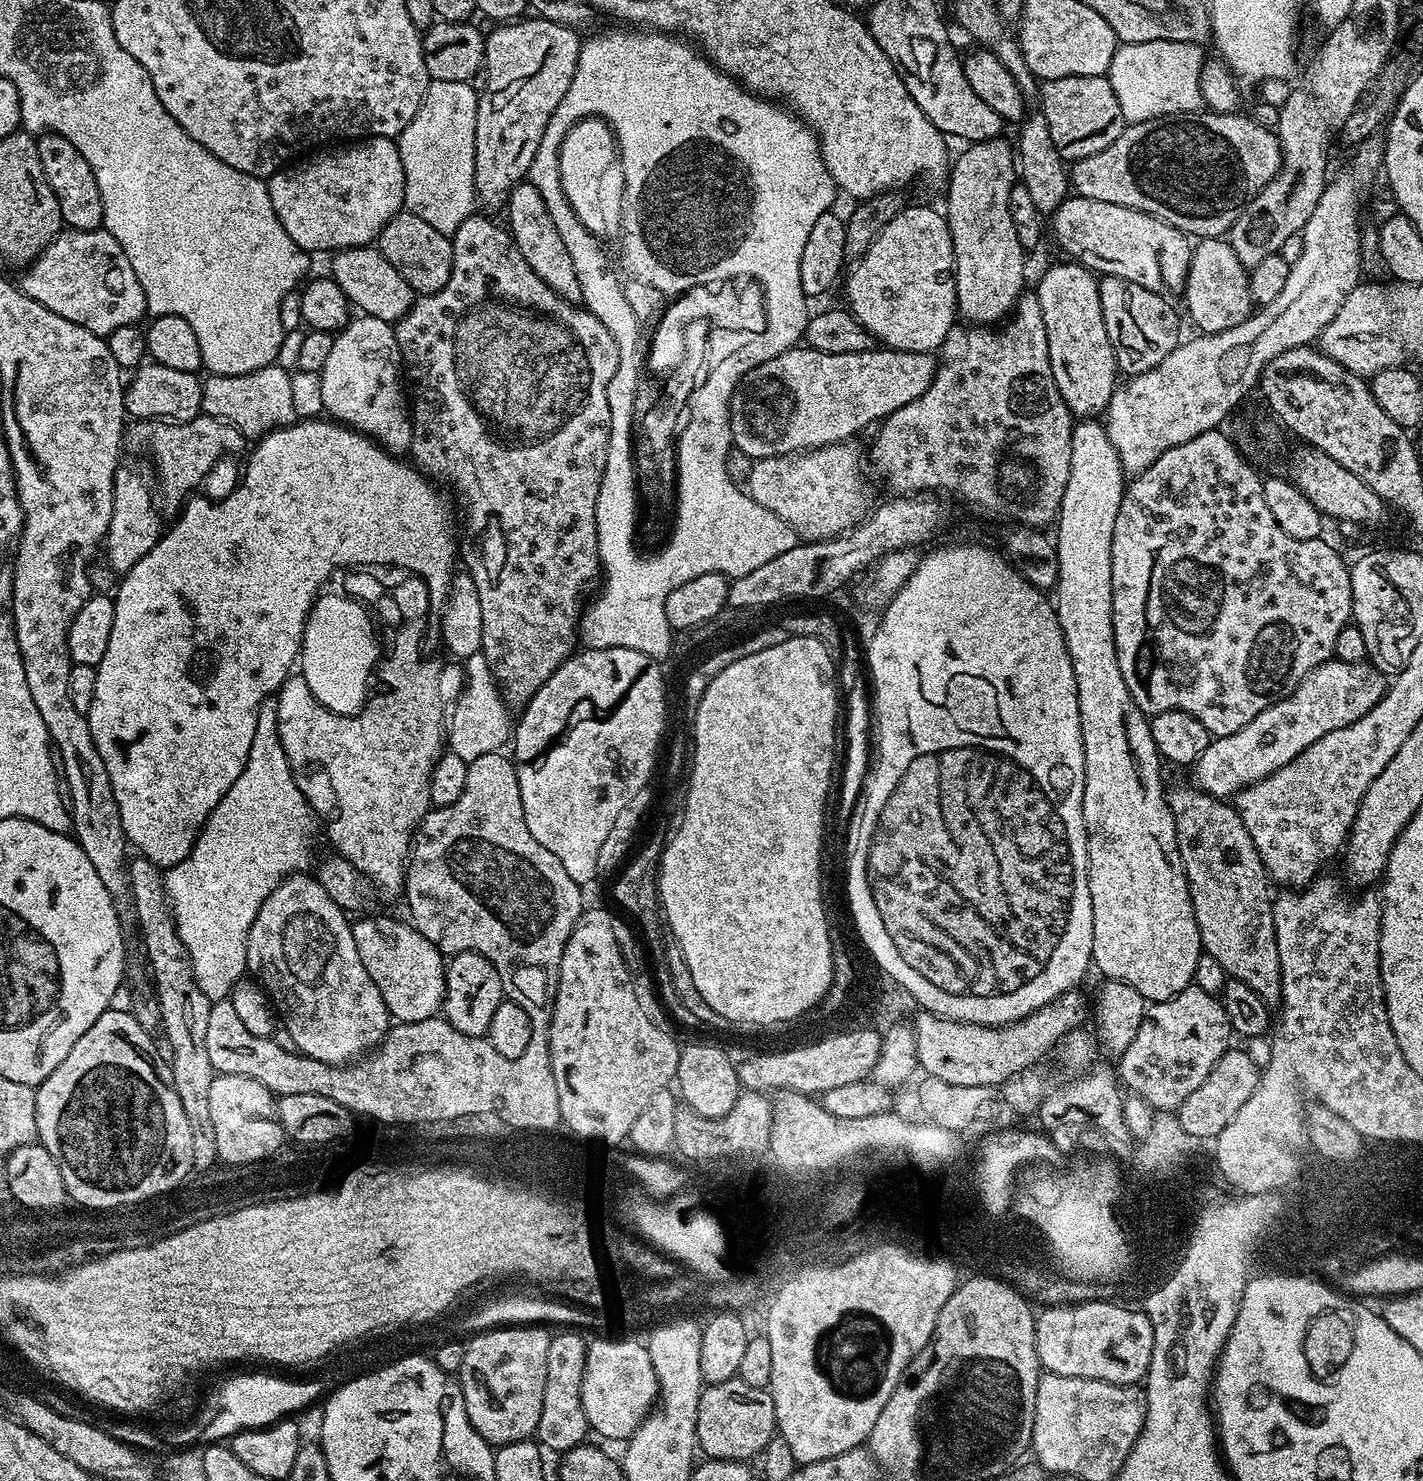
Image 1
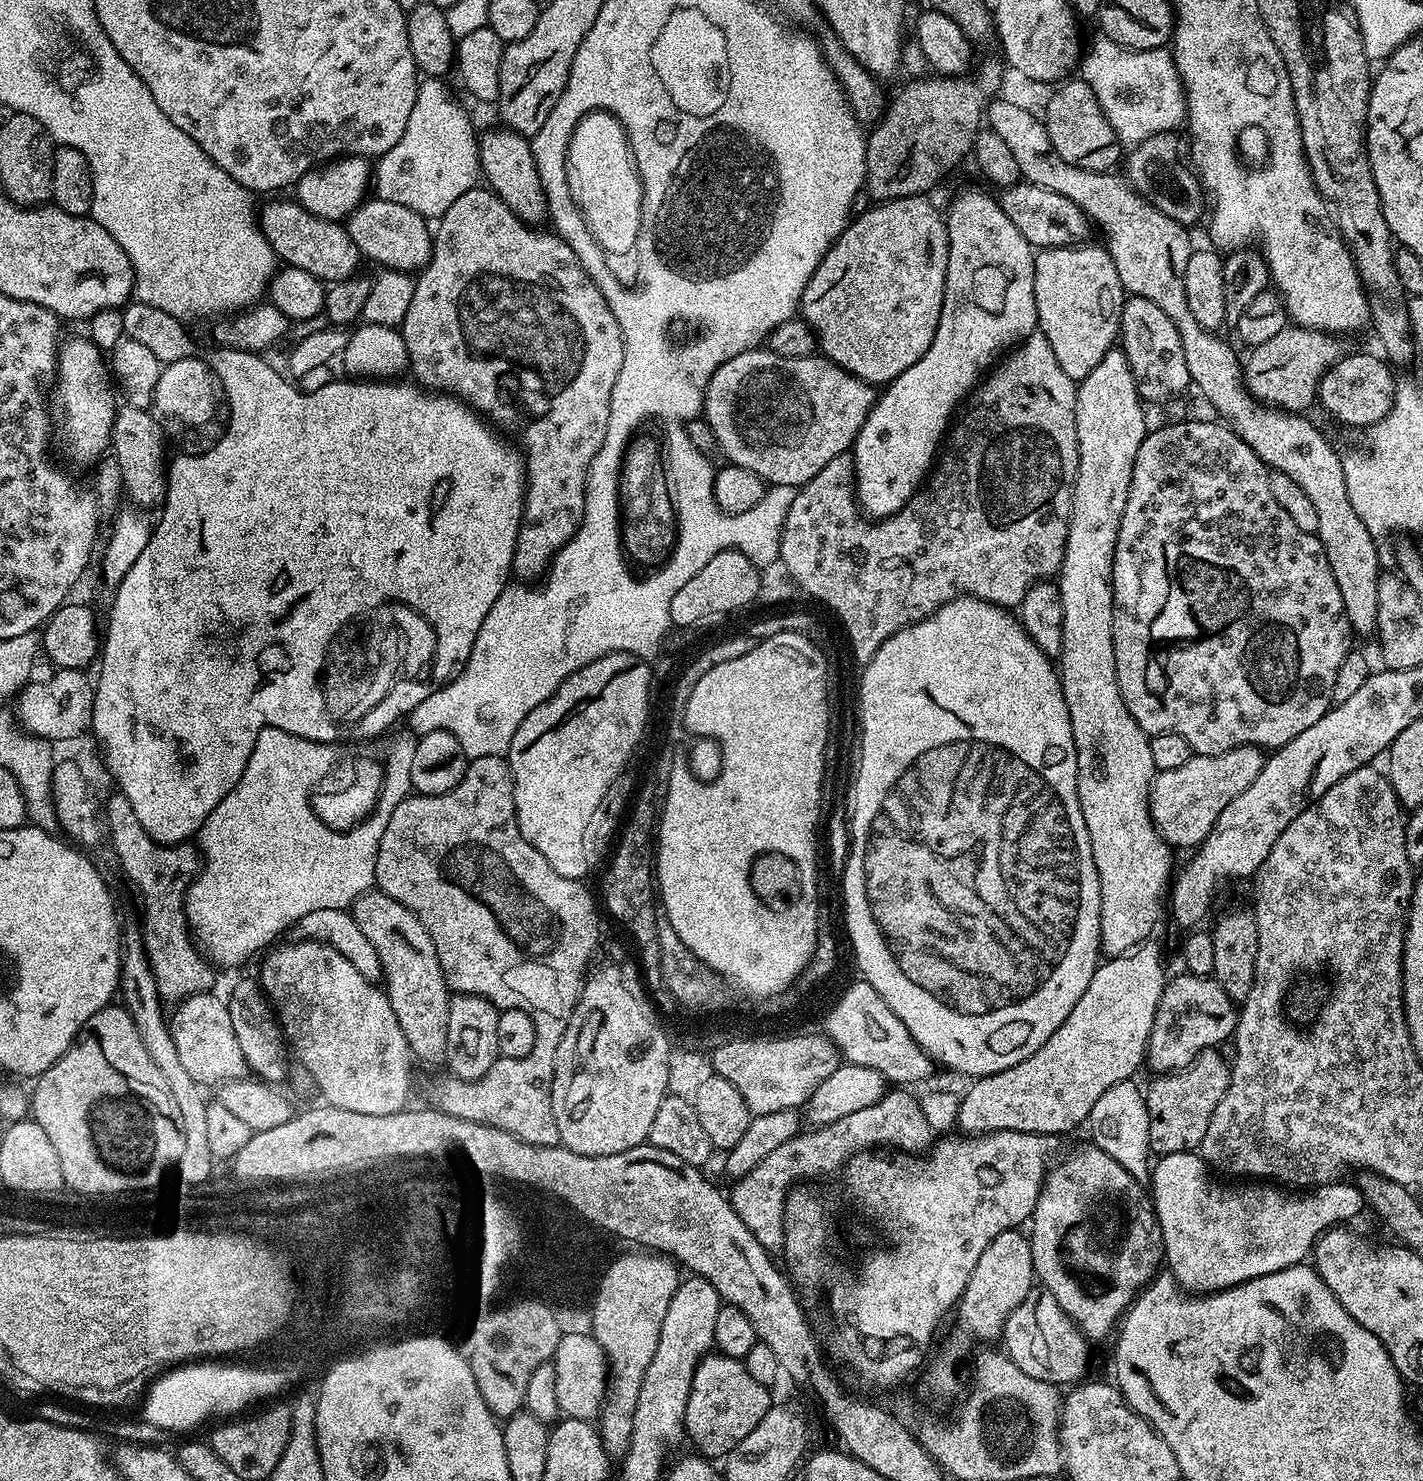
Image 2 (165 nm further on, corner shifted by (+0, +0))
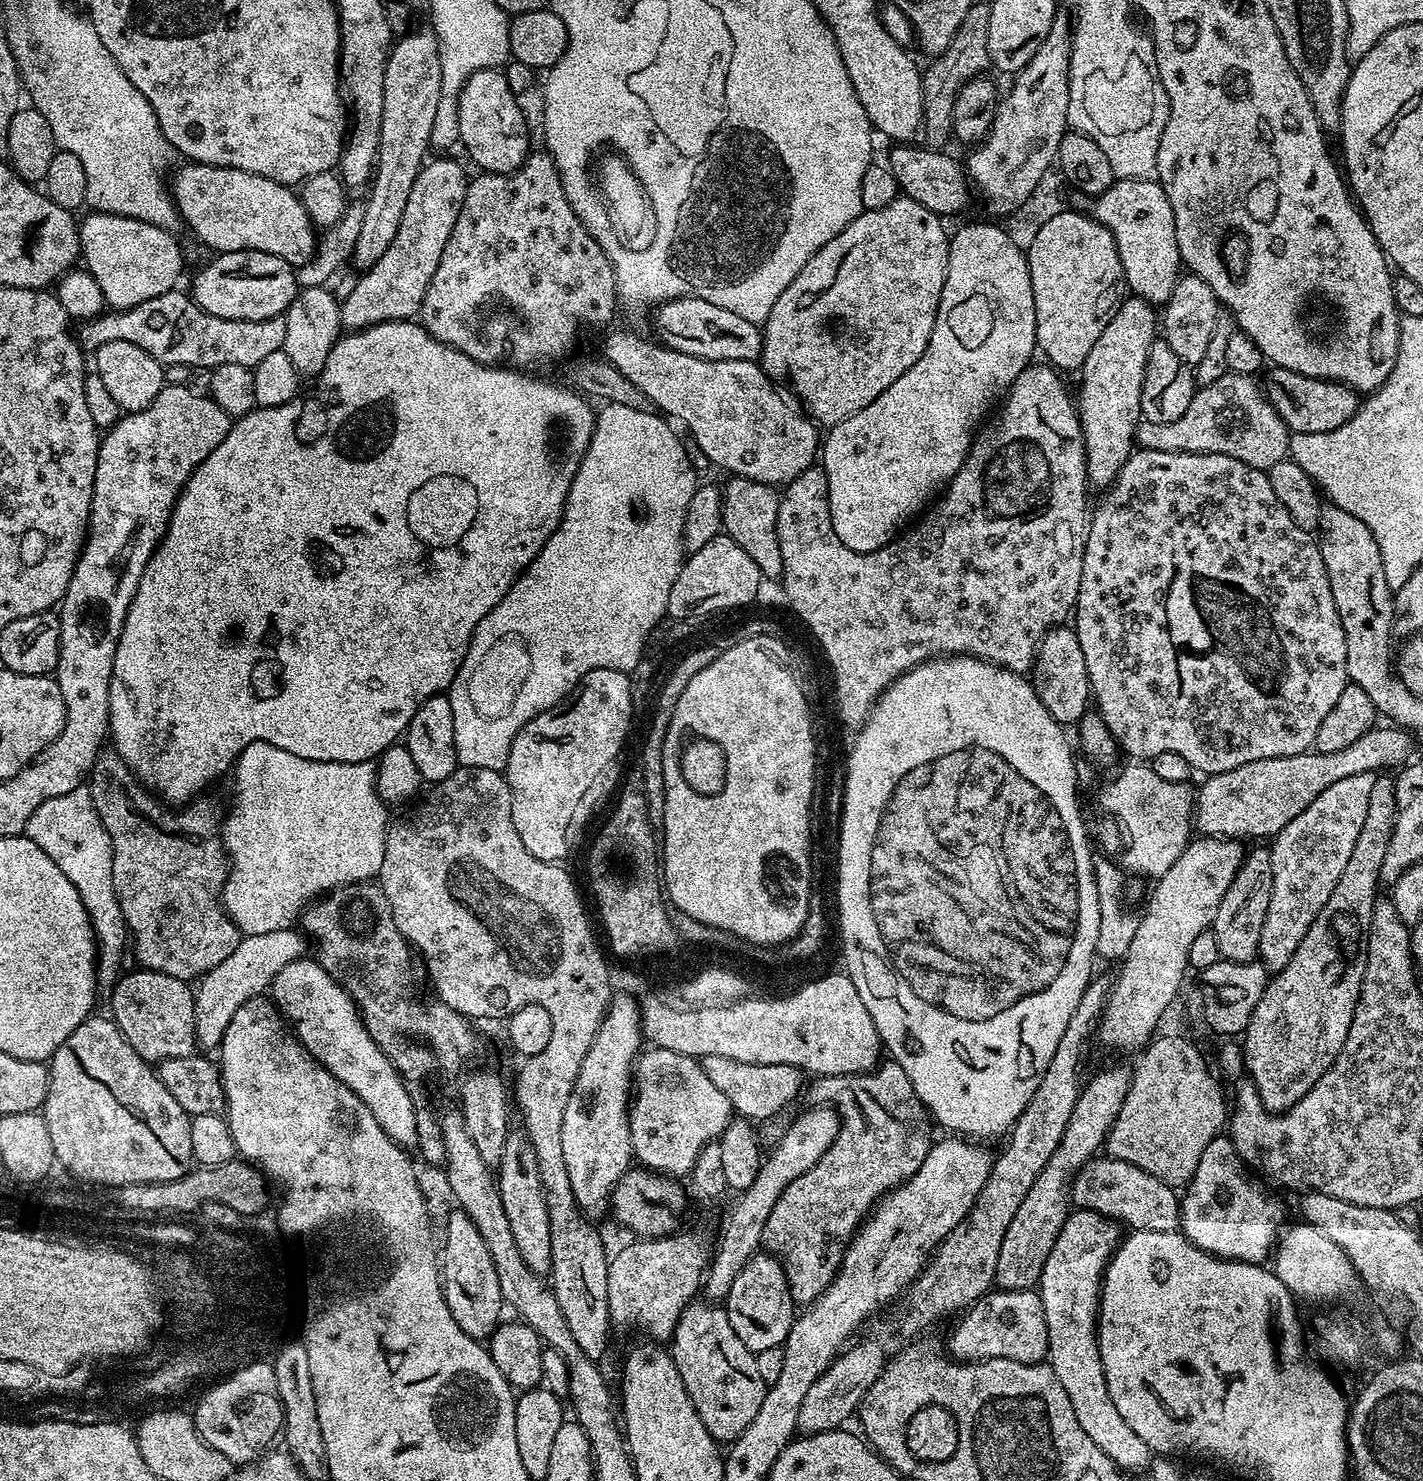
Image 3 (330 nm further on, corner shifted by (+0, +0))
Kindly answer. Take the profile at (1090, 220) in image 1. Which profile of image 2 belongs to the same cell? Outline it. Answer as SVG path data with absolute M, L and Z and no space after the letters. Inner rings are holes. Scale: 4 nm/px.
M1021 182L1003 189L999 201L1006 218L1010 218L1014 226L1018 226L1022 238L1026 238L1026 242L1030 242L1033 249L1071 248L1077 242L1089 239L1088 215L1074 202L1070 202L1070 198L1062 198L1062 194L1054 194L1054 190L1042 190L1042 186Z

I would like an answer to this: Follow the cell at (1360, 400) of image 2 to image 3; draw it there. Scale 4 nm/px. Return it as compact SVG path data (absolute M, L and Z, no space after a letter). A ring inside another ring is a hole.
M1273 367L1271 371L1268 377L1263 377L1262 384L1289 433L1326 434L1326 430L1338 430L1338 426L1346 423L1357 410L1358 393L1354 388L1348 388L1334 380L1310 378L1306 374L1285 368Z

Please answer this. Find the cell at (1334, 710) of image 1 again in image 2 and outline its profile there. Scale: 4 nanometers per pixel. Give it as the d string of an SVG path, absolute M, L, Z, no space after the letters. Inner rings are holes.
M1243 744L1241 748L1213 756L1193 754L1183 766L1178 766L1178 770L1157 772L1152 779L1148 805L1160 837L1173 849L1195 849L1208 837L1214 822L1218 822L1218 814L1258 778L1258 770L1262 770L1265 759L1265 753L1255 744Z

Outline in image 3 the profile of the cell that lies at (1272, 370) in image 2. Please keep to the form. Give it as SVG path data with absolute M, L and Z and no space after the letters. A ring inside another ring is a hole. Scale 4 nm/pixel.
M1228 372L1210 386L1197 387L1190 406L1186 406L1186 414L1173 420L1141 419L1136 427L1136 444L1167 452L1226 454L1238 458L1238 462L1246 462L1246 466L1267 470L1274 462L1289 459L1289 435L1261 381L1256 376Z

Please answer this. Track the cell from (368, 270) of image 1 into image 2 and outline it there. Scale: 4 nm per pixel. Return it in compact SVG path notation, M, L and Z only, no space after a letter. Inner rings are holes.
M295 199L272 200L261 207L258 212L258 223L262 234L276 251L277 257L287 267L306 270L314 278L325 282L348 280L357 275L362 255L354 244L343 223L310 214Z

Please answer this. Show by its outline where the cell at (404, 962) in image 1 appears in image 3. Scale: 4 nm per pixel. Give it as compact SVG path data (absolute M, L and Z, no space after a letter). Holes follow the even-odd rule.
M294 928L241 937L237 949L230 957L201 977L200 986L198 988L197 985L194 992L195 1036L197 1045L203 1051L215 1051L224 1040L225 1030L228 1029L237 1010L248 1000L261 997L282 969L307 953L304 939L307 942L305 935Z

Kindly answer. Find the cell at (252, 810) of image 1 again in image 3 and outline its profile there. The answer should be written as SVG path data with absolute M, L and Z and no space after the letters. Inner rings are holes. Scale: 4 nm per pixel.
M259 740L258 742L250 742L250 746L246 746L246 750L242 750L239 760L234 765L235 776L236 797L232 800L232 809L229 812L227 809L222 820L222 839L230 861L222 903L228 917L240 927L240 931L244 936L267 934L270 931L292 928L301 919L304 909L321 894L331 893L332 889L340 887L341 884L359 884L379 877L390 815L388 816L386 810L388 808L385 801L381 799L379 790L376 787L377 765L373 761L314 762L310 758L298 758L298 754L290 754L290 750L282 750L279 742ZM272 888L274 891L280 892L280 900L263 900L263 896L271 894Z

